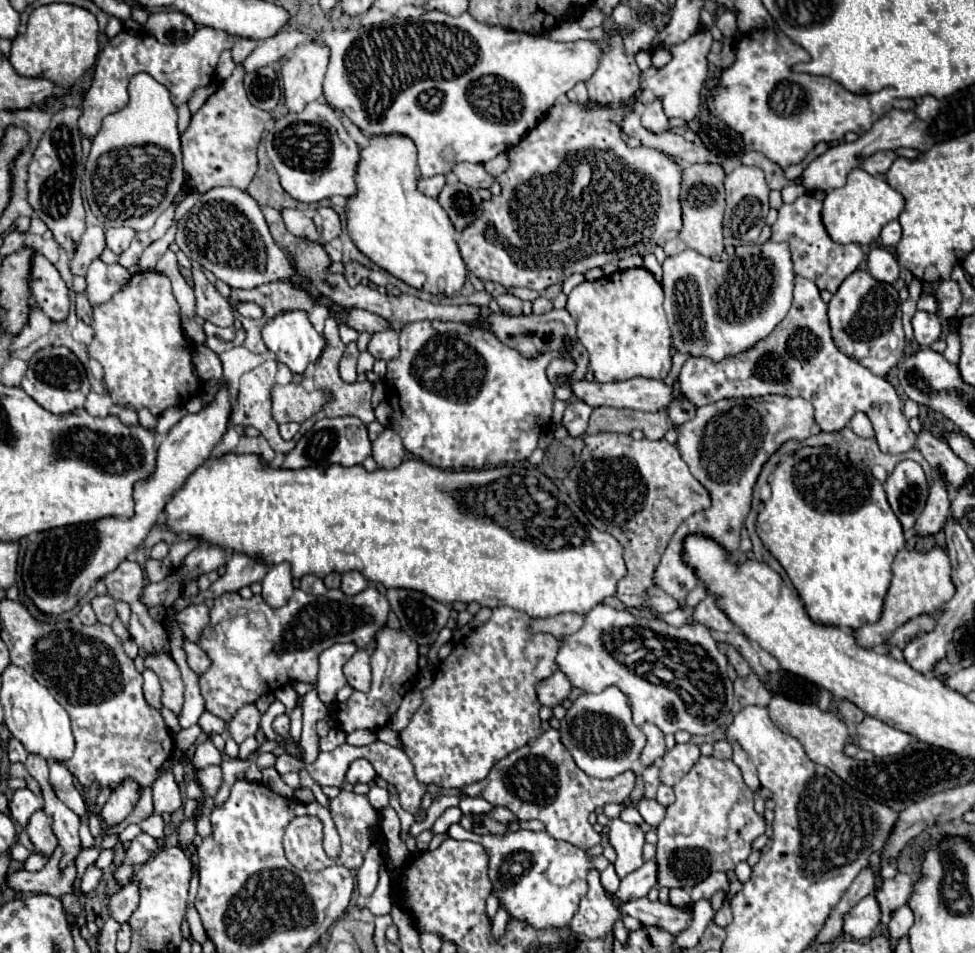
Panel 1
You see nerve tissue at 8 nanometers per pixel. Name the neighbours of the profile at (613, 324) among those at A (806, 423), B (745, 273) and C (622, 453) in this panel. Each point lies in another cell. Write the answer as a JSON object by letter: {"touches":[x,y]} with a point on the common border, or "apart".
{"A":"apart","B":{"touches":[666,315]},"C":"apart"}

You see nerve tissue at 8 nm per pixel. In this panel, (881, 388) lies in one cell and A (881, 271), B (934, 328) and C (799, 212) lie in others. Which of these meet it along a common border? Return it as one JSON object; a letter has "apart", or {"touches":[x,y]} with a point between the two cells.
{"A":"apart","B":"apart","C":{"touches":[809,280]}}

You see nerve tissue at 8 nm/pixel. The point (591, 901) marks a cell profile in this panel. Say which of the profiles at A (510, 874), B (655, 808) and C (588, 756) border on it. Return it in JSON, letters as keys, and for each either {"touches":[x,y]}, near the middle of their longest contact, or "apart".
{"A":{"touches":[585,893]},"B":"apart","C":"apart"}

